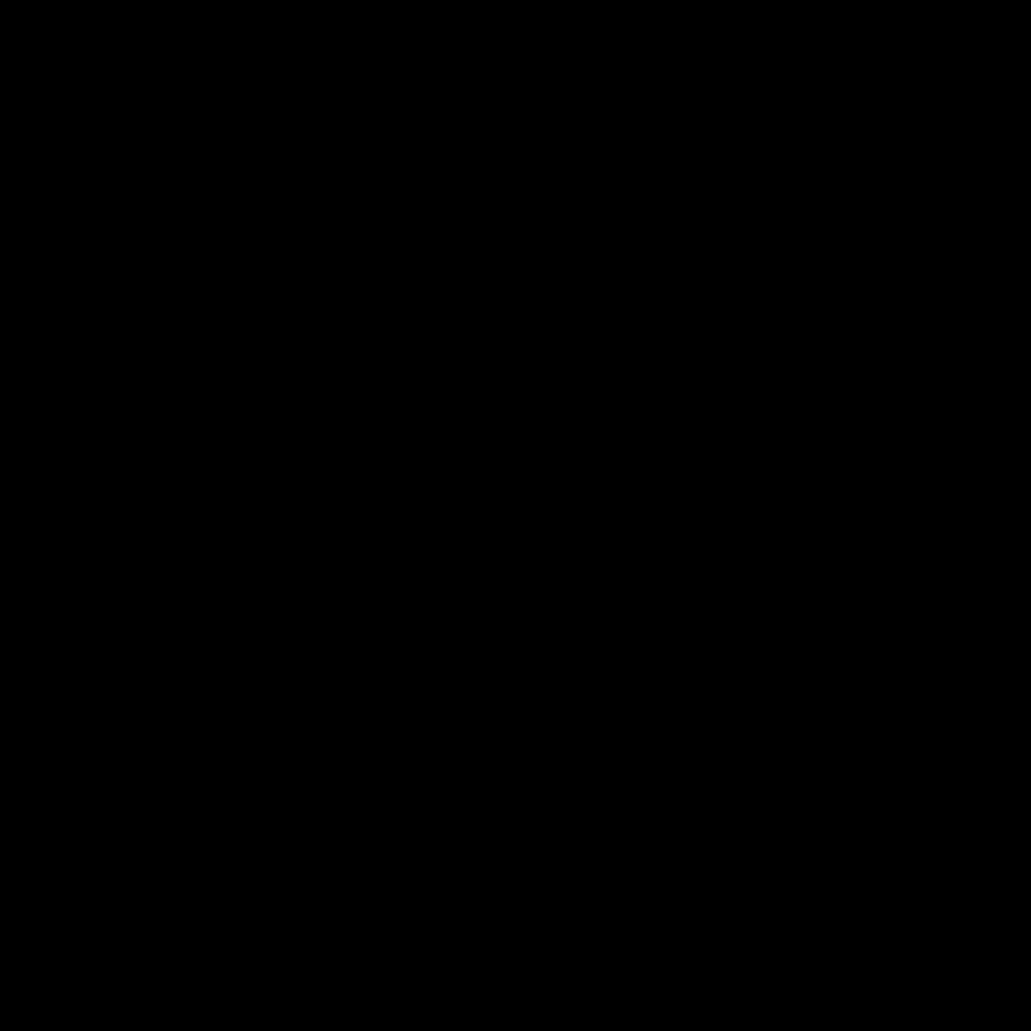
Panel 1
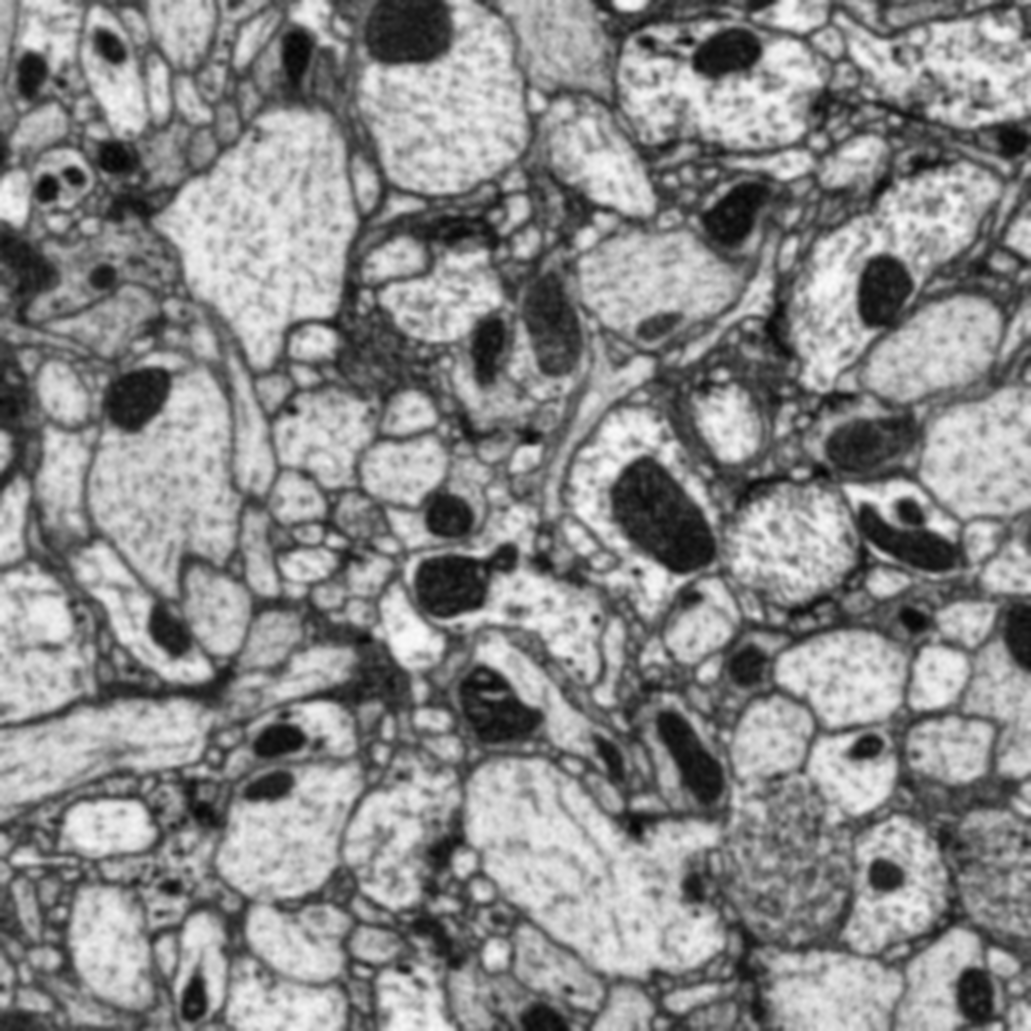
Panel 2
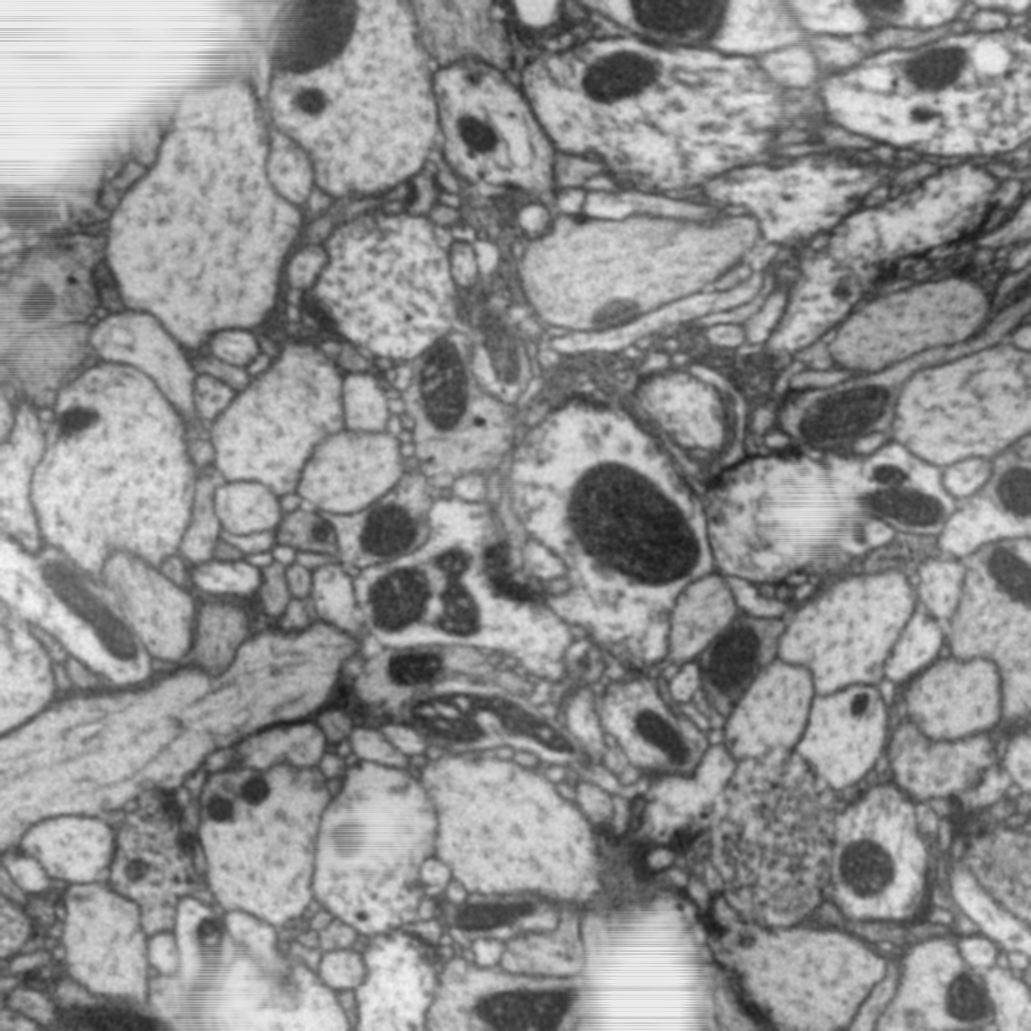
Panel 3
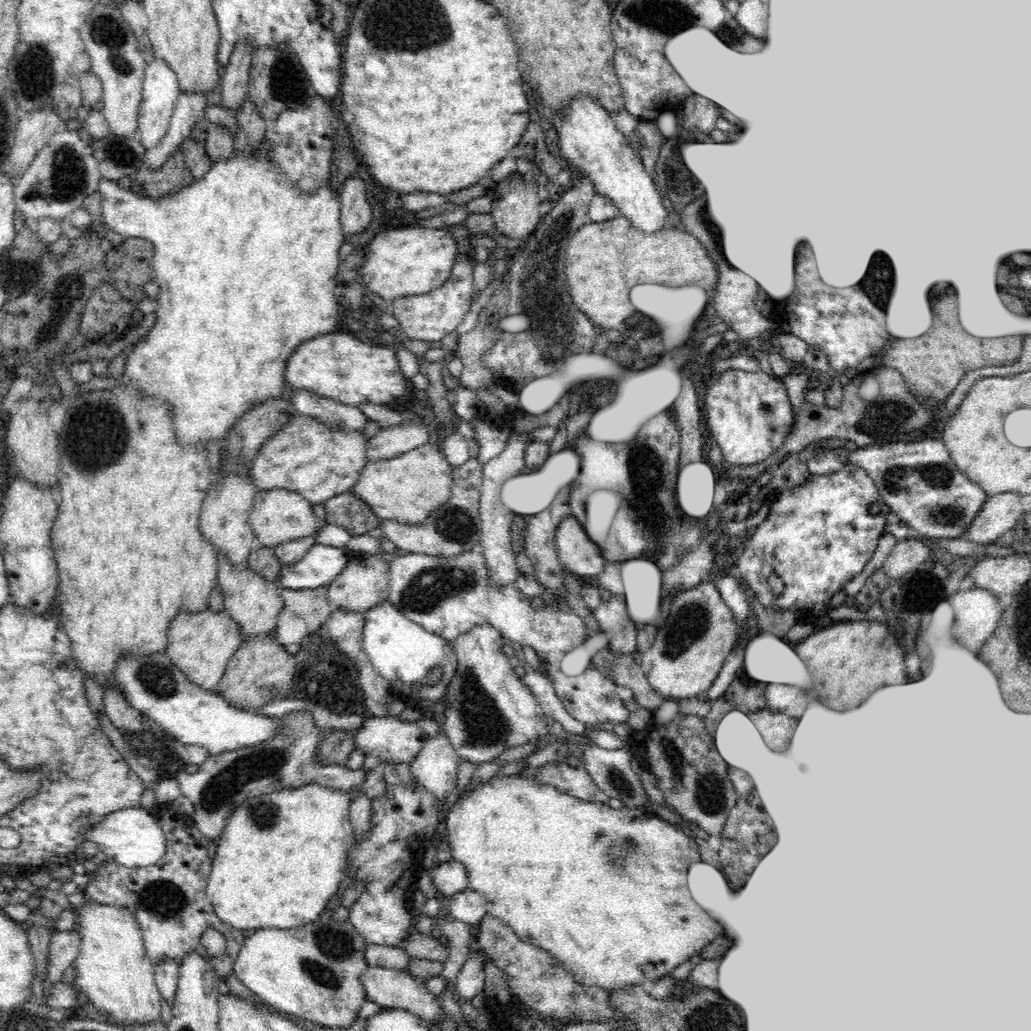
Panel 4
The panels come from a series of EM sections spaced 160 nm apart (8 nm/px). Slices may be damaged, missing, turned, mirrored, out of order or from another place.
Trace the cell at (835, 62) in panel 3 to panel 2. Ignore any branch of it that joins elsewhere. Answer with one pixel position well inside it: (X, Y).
(864, 9)

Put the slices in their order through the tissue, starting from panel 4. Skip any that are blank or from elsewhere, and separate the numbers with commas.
4, 2, 3

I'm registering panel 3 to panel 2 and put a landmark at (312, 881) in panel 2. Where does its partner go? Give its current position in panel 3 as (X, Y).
(300, 908)

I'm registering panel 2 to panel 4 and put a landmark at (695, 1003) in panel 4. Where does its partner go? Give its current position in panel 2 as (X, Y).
(697, 1028)

